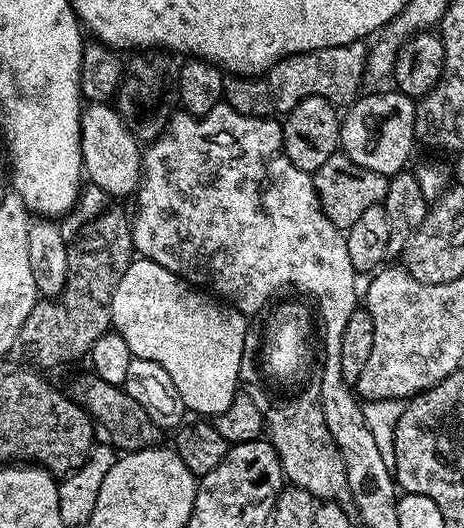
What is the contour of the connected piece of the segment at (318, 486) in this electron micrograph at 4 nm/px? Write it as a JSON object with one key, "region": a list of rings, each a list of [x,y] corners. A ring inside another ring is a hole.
{"region":[[[267,396],[260,401],[267,438],[279,455],[286,481],[305,489],[317,500],[341,500],[348,495],[344,459],[329,434],[320,400],[299,400],[299,404],[275,404]]]}

